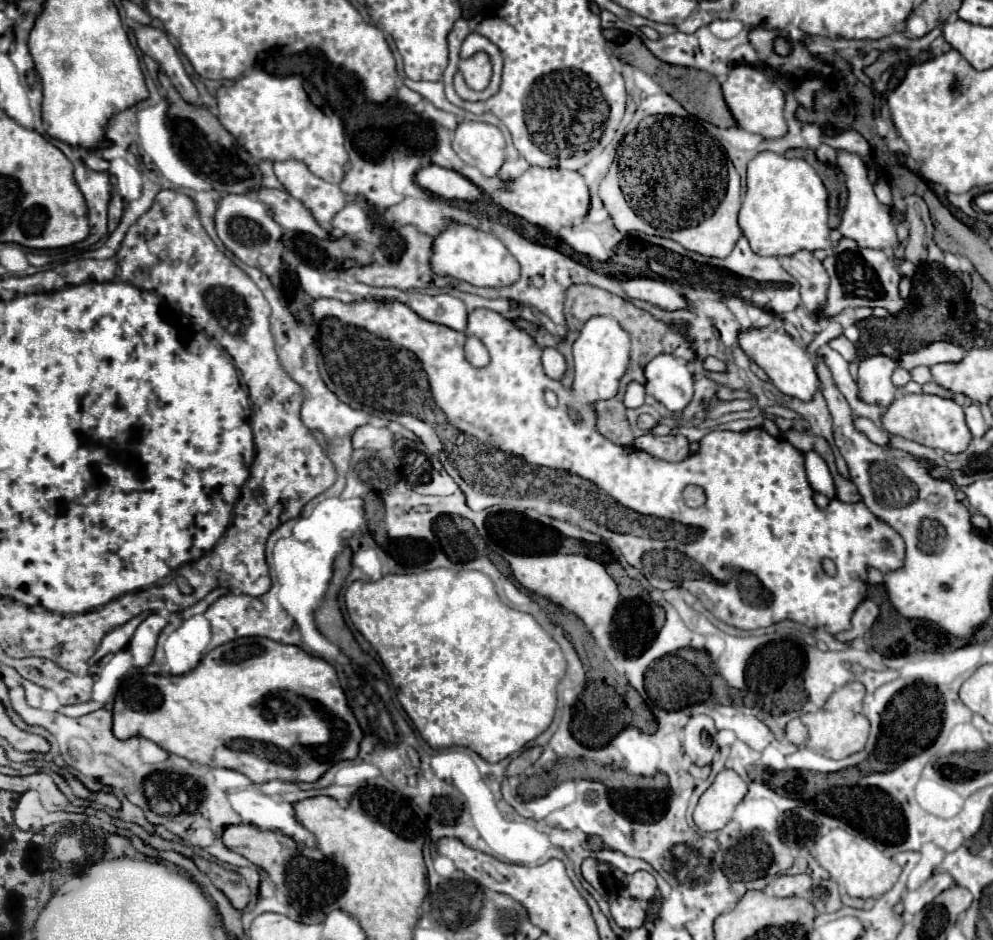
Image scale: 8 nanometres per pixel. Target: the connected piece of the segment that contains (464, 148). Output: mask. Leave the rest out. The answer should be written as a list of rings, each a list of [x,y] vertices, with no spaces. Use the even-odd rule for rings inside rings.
[[[482,121],[458,123],[454,131],[454,151],[486,177],[494,177],[506,159],[502,131]]]

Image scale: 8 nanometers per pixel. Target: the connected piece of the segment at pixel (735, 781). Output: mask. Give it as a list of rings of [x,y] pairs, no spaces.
[[[724,769],[716,775],[714,783],[702,793],[696,809],[694,823],[702,831],[718,831],[722,829],[736,809],[736,805],[744,799],[748,787],[744,779],[732,771]]]

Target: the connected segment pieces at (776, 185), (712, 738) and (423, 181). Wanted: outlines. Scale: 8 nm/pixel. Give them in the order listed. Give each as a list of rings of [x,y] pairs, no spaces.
[[[762,151],[748,163],[748,177],[746,177],[746,195],[738,213],[738,223],[748,239],[752,251],[756,255],[774,255],[786,257],[794,255],[796,251],[816,251],[828,249],[828,203],[826,203],[826,189],[818,177],[818,173],[804,161],[804,159],[786,159],[784,155]]]
[[[692,715],[684,727],[684,753],[694,765],[710,765],[716,753],[716,727],[706,715]]]
[[[428,165],[416,173],[416,181],[422,189],[452,201],[452,199],[462,199],[462,201],[478,201],[484,197],[484,191],[476,187],[470,179],[460,175],[454,169],[440,169],[440,165]]]

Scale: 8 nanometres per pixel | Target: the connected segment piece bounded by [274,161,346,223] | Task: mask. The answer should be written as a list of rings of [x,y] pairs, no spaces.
[[[274,163],[274,171],[288,193],[302,201],[318,223],[330,223],[330,219],[346,205],[342,189],[336,183],[328,183],[312,175],[304,163]]]

